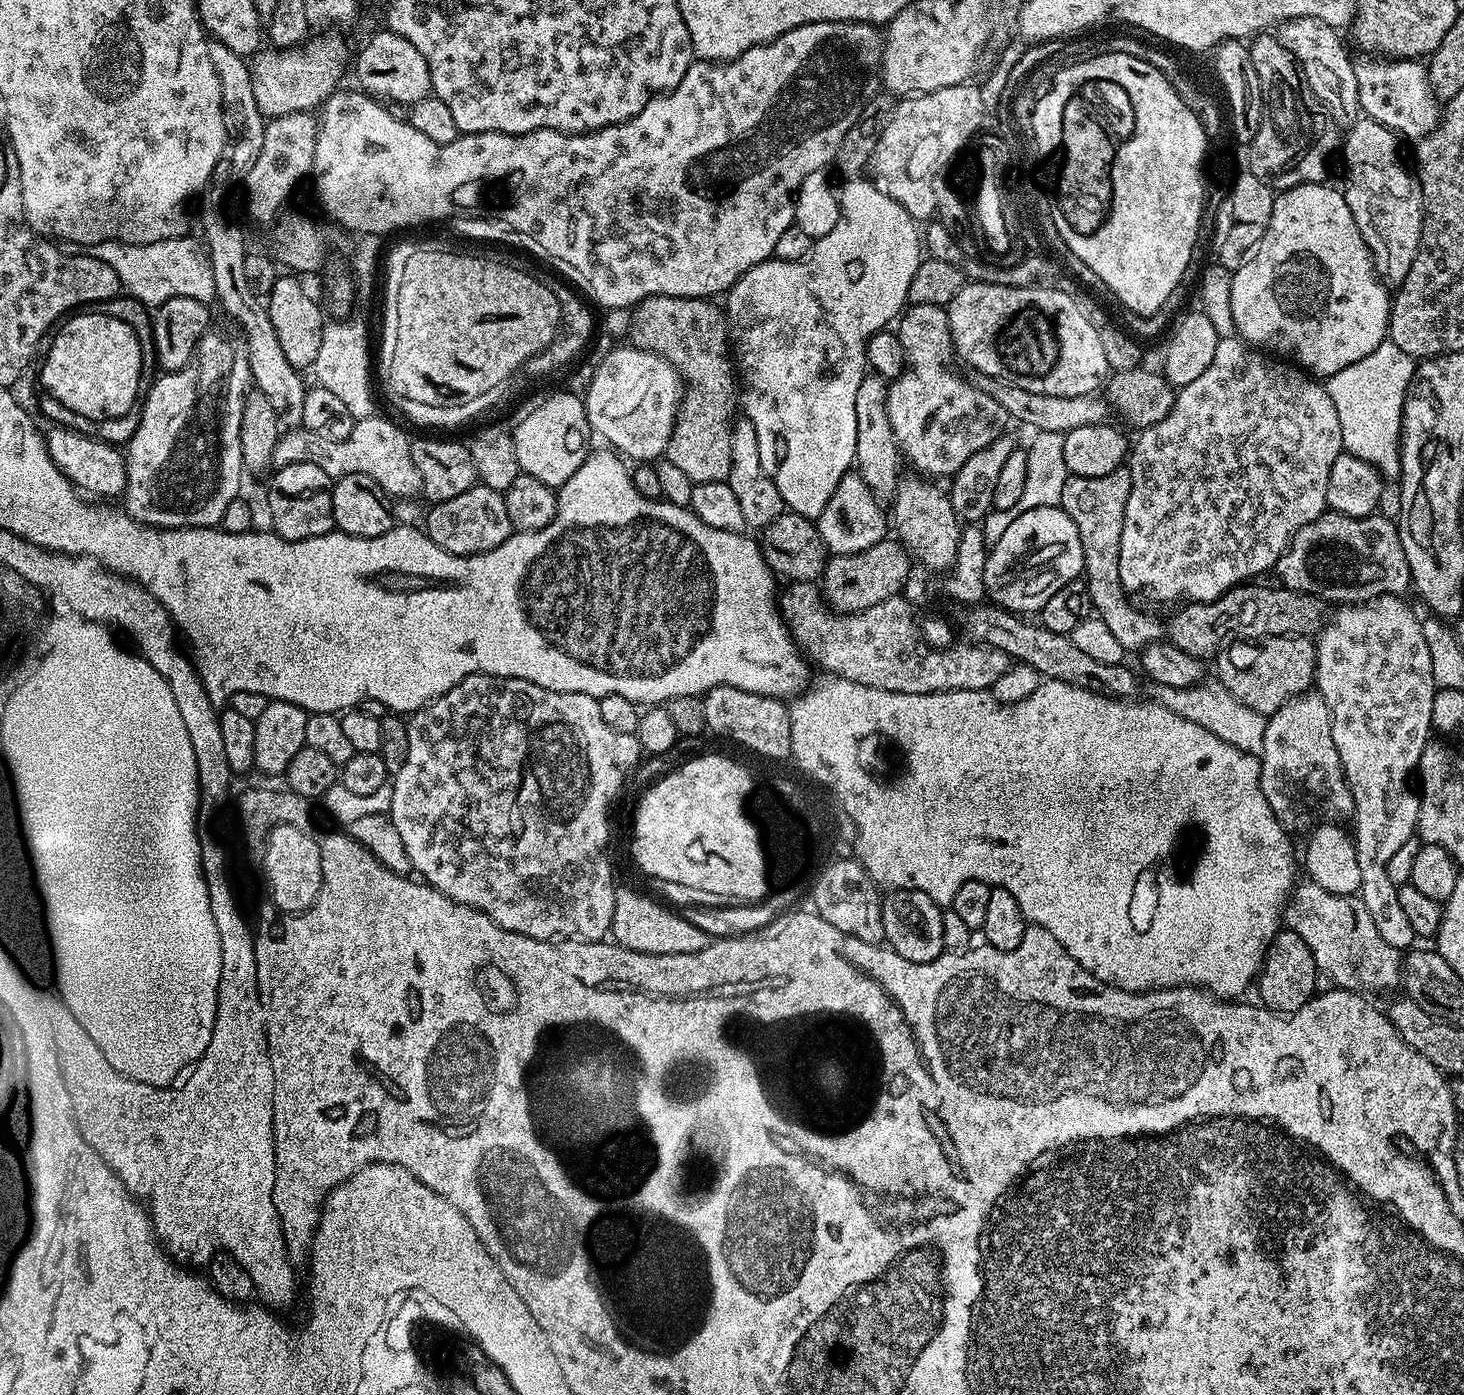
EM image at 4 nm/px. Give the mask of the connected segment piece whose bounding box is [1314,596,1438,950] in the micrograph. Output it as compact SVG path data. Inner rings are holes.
M1379 596L1377 600L1370 600L1366 604L1345 604L1337 607L1335 609L1337 612L1333 616L1331 613L1327 617L1324 627L1320 629L1314 640L1316 646L1316 678L1314 688L1315 691L1320 693L1320 697L1323 698L1330 710L1334 746L1338 746L1338 754L1344 767L1344 777L1348 783L1350 794L1354 798L1354 821L1356 820L1354 843L1356 845L1356 853L1358 854L1358 870L1362 870L1362 882L1360 883L1358 895L1360 901L1366 906L1366 910L1370 910L1370 918L1374 918L1374 926L1378 926L1378 934L1382 934L1382 938L1386 942L1390 942L1390 946L1401 950L1411 949L1417 943L1418 937L1415 934L1414 927L1410 926L1410 921L1406 918L1405 911L1399 905L1398 886L1390 878L1386 862L1402 847L1402 842L1409 840L1417 831L1416 823L1420 817L1420 798L1414 791L1413 785L1412 788L1408 785L1408 779L1411 776L1413 779L1422 758L1422 750L1430 743L1430 737L1433 735L1432 711L1434 710L1434 698L1438 691L1434 682L1434 666L1430 666L1430 650L1426 647L1426 638L1422 638L1421 617L1418 618L1412 613L1412 608L1406 601L1407 599L1398 596Z

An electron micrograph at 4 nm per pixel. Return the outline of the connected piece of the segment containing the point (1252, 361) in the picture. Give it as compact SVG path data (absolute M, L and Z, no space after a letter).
M1236 336L1218 342L1210 366L1206 366L1206 370L1201 376L1194 378L1194 382L1177 391L1170 414L1166 414L1162 422L1154 422L1154 426L1139 429L1137 436L1140 437L1131 445L1130 455L1126 461L1132 485L1130 498L1126 498L1122 542L1118 550L1120 581L1125 593L1128 594L1145 592L1156 600L1181 599L1180 601L1197 604L1214 602L1223 592L1229 592L1236 585L1253 578L1263 577L1260 576L1263 572L1271 573L1275 569L1278 558L1288 549L1292 535L1302 526L1317 520L1328 508L1326 486L1330 486L1330 466L1334 466L1334 458L1338 458L1344 451L1342 426L1338 426L1338 410L1334 402L1330 402L1327 387L1319 379L1305 374L1299 367L1283 359L1273 358Z

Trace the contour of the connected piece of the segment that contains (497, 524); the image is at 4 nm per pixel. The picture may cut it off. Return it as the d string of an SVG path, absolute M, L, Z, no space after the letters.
M477 482L466 494L458 494L449 500L437 500L431 505L428 517L422 523L423 531L428 533L442 550L459 556L476 556L479 552L489 552L513 534L510 514L506 514L503 492Z

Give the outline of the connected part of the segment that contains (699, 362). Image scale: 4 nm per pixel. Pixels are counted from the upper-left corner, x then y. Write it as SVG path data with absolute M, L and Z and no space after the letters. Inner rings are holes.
M647 296L635 305L634 315L630 320L631 336L631 343L635 347L665 356L676 367L686 385L680 401L680 413L676 415L676 425L668 439L667 460L674 462L674 466L678 466L678 470L682 470L682 474L686 474L686 478L690 478L693 484L727 480L732 465L732 407L735 404L737 407L738 404L738 384L734 379L734 360L730 355L725 309L721 305L719 308L716 302L708 298L695 300L685 296Z

